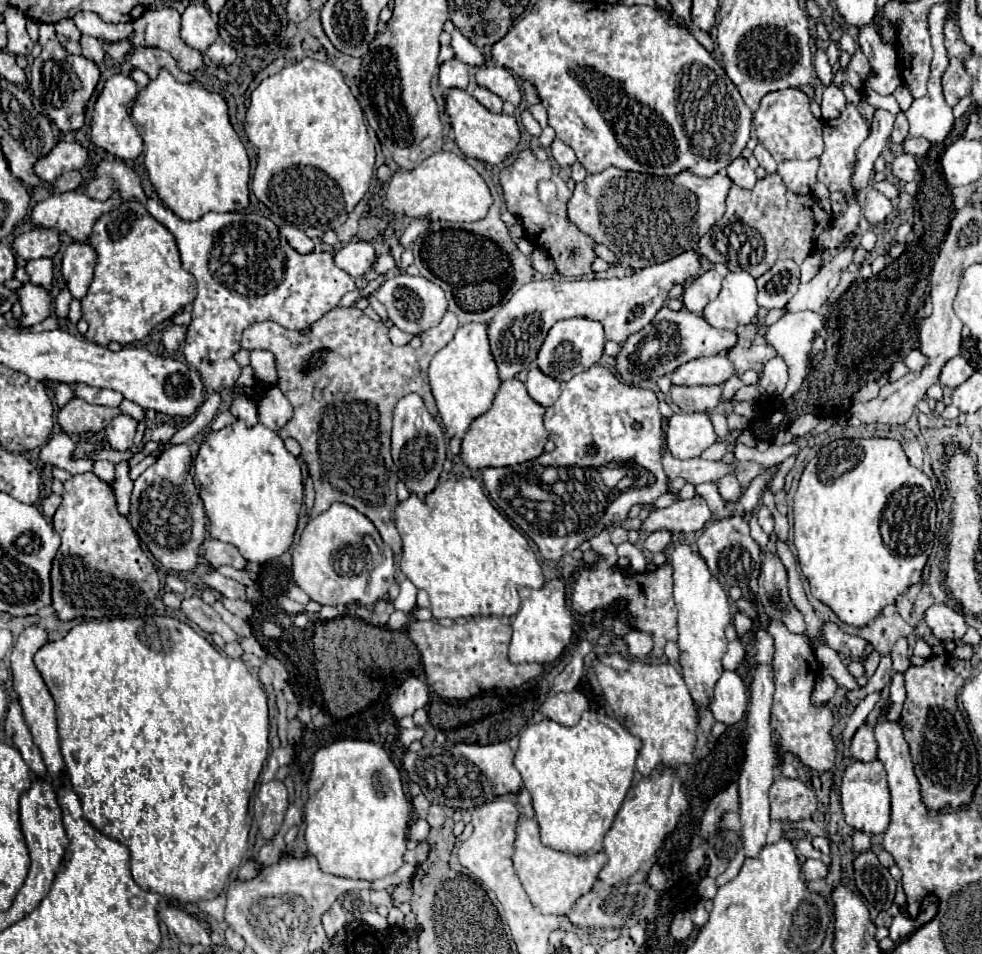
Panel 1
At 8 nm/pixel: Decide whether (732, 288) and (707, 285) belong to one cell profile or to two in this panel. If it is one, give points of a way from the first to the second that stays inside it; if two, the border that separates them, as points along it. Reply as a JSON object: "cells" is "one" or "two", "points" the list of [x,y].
{"cells":"two","points":[[702,316],[705,306],[707,306],[707,304],[709,304],[711,300],[714,300],[719,295],[719,292],[721,292],[722,279]]}

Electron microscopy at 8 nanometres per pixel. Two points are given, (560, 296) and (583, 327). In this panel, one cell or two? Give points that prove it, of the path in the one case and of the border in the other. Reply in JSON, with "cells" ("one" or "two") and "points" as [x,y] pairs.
{"cells":"two","points":[[536,363],[539,350],[549,330],[559,320],[578,317],[598,320],[603,325],[606,341]]}

